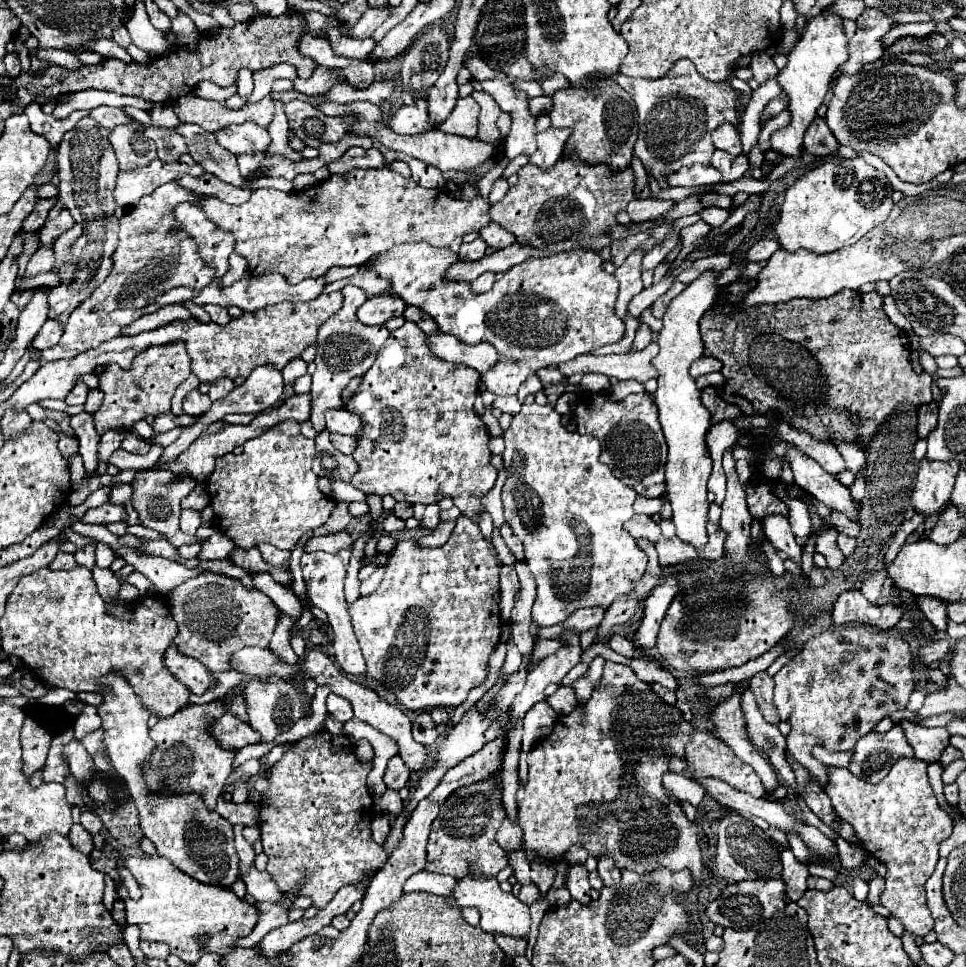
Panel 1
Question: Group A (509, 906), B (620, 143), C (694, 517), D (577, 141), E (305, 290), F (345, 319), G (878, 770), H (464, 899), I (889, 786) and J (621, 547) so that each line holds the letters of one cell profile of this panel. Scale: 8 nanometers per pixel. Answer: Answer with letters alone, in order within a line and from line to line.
A H
B D
C
E
F
G
I
J

